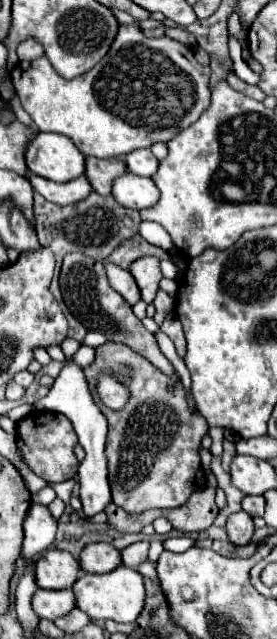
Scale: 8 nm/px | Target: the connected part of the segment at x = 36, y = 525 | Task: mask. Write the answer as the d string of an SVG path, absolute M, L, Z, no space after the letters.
M32 504L26 514L26 522L24 522L22 556L30 558L38 552L44 552L54 542L56 524L58 524L58 520L50 514L48 506Z

